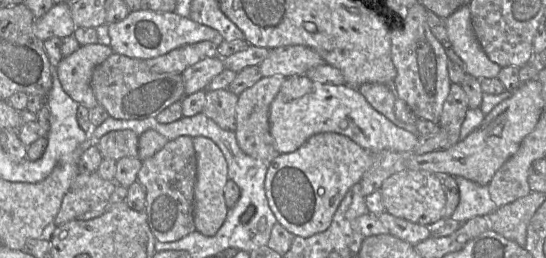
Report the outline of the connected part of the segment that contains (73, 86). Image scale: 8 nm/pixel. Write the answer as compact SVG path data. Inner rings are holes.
M100 43L80 46L74 53L63 59L58 64L56 71L63 90L79 105L93 109L99 105L91 88L91 78L94 69L113 54L110 46Z

